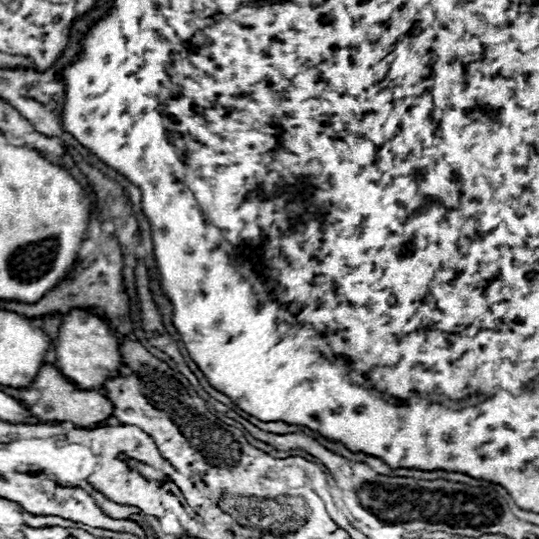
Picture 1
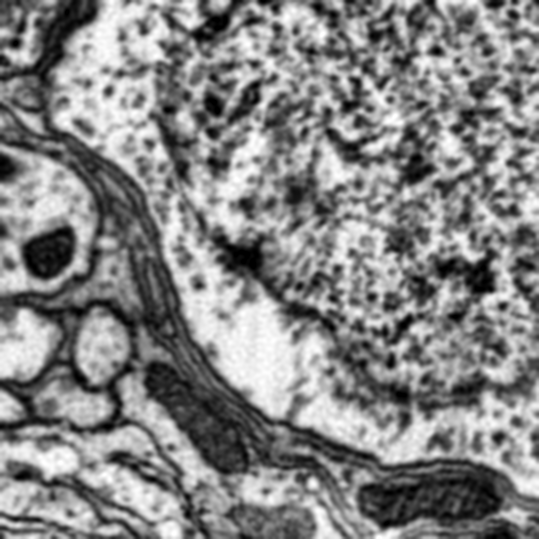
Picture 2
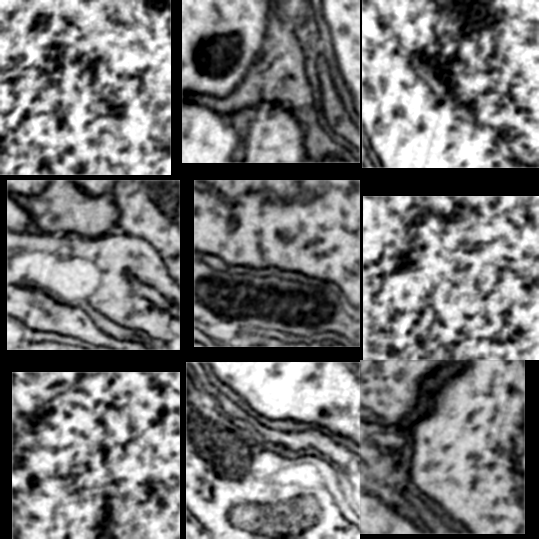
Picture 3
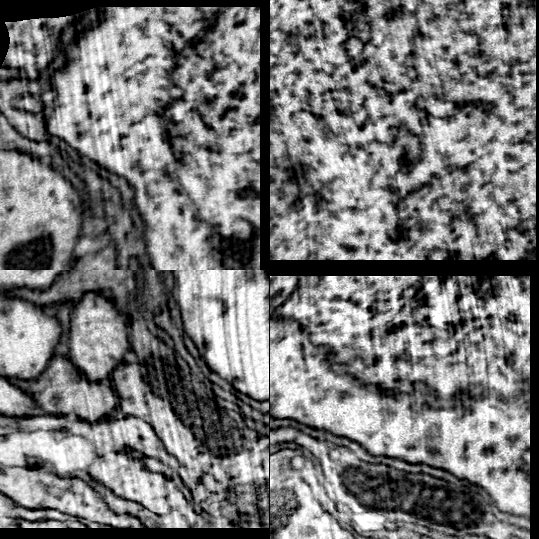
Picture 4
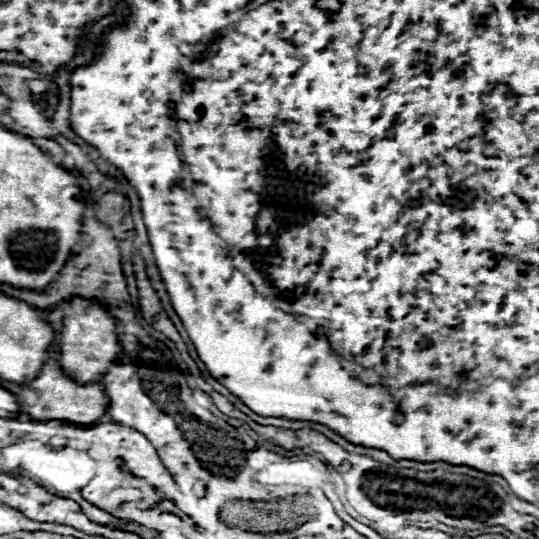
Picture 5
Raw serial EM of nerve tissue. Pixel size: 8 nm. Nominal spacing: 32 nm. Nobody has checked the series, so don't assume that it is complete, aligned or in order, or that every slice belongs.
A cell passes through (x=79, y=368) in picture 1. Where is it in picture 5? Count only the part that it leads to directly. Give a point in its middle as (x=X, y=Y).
(x=89, y=345)

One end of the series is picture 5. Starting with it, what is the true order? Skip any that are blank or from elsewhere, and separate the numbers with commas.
5, 3, 1, 4, 2

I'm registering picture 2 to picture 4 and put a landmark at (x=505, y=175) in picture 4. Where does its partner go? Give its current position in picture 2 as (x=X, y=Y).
(x=507, y=185)

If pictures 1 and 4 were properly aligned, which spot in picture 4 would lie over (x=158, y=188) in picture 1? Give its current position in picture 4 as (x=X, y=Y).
(x=152, y=187)

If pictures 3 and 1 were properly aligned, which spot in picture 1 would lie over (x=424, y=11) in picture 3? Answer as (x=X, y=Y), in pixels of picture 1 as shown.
(x=247, y=201)

